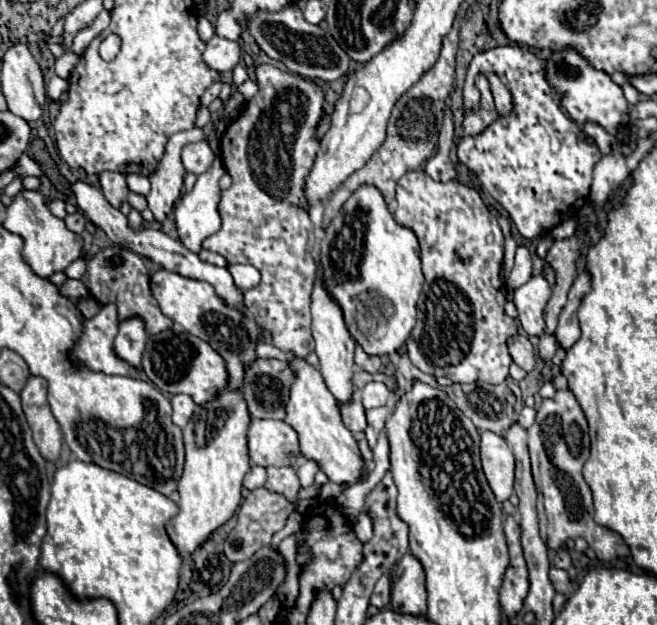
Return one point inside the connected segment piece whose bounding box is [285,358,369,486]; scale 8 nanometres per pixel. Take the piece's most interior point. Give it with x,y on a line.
313,412

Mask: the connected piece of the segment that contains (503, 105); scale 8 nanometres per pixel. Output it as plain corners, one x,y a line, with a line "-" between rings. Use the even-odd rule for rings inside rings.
487,74
487,78
489,78
489,84
491,84
491,92
493,92
499,116
507,116
513,110
513,98
511,98
509,88
497,78
497,74

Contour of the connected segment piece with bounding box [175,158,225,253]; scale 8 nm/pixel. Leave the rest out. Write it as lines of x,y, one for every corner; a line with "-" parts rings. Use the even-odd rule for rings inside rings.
221,158
213,162
213,166
203,172
193,190
187,192
175,206
175,222
177,222
177,232
179,240
185,244
185,248
192,252
199,253
202,249
202,242
211,234
215,234
221,228
221,216
219,216
219,200
221,200
221,188
219,188
219,178
225,174

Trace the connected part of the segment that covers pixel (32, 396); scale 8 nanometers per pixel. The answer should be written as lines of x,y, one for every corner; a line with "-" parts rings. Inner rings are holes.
31,376
19,396
29,428
33,430
33,440
41,456
47,462
55,462
61,452
61,428
49,408
45,380

